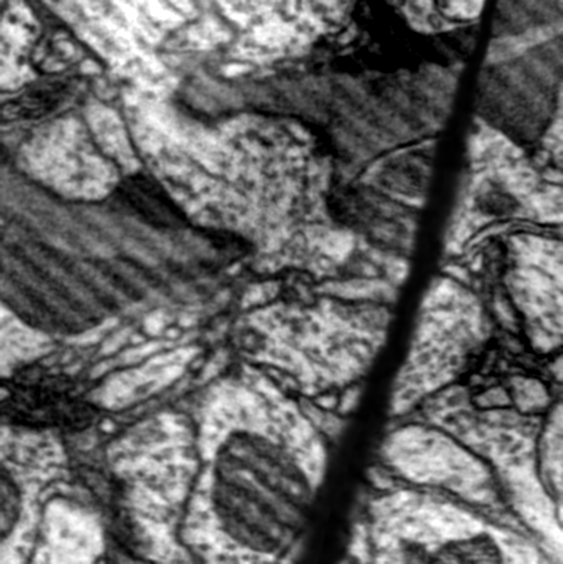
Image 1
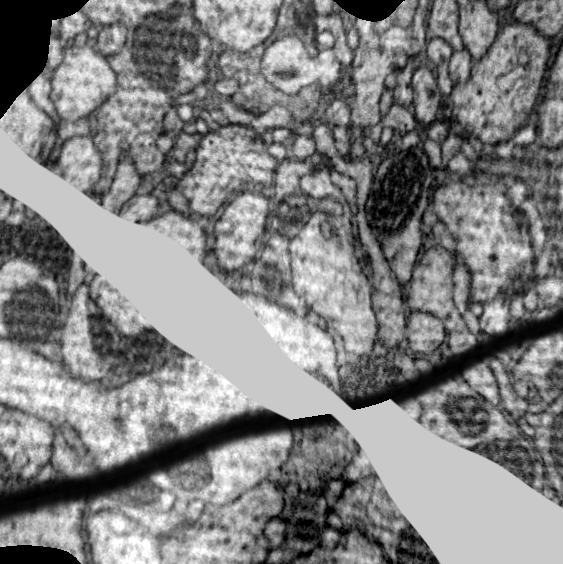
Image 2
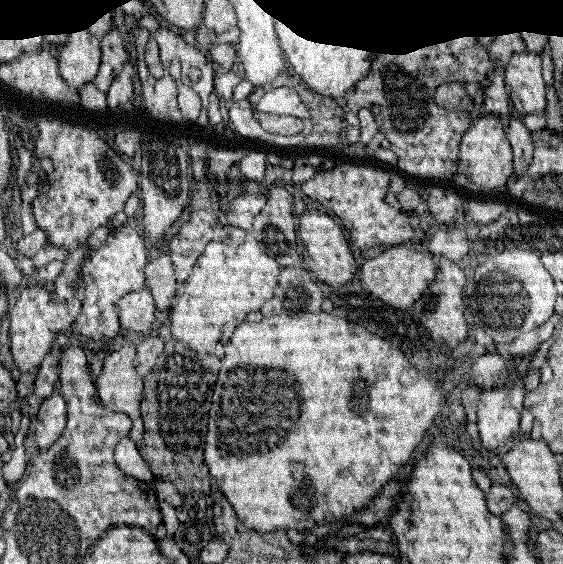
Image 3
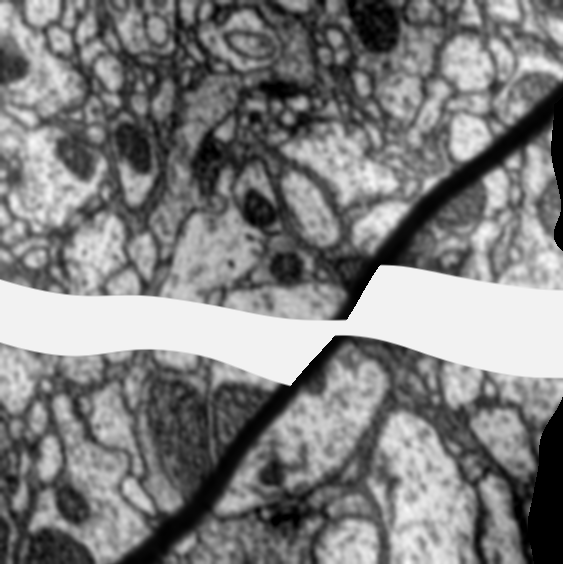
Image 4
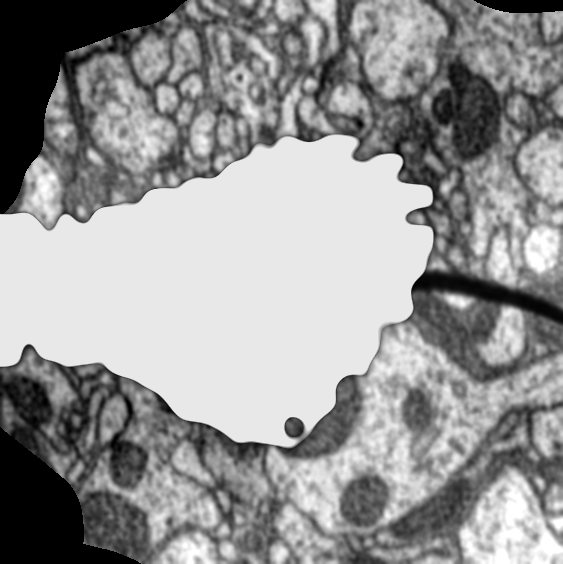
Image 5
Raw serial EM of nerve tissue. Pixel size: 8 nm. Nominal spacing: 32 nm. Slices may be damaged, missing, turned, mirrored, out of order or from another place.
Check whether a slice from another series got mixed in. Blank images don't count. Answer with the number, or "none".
1

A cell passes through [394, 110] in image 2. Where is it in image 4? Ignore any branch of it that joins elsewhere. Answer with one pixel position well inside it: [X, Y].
[140, 104]

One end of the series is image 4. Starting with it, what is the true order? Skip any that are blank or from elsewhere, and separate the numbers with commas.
4, 3, 5, 2

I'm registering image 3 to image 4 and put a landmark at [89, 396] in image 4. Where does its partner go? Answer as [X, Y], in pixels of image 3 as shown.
[100, 357]

